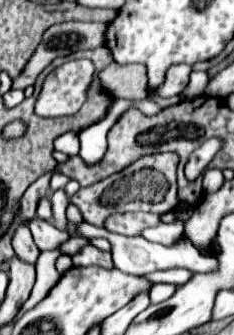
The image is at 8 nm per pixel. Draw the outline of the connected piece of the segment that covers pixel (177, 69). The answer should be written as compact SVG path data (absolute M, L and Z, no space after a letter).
M173 65L173 67L169 67L169 71L165 73L165 83L161 83L161 87L157 87L155 91L165 99L177 97L187 85L189 73L191 73L189 65Z

